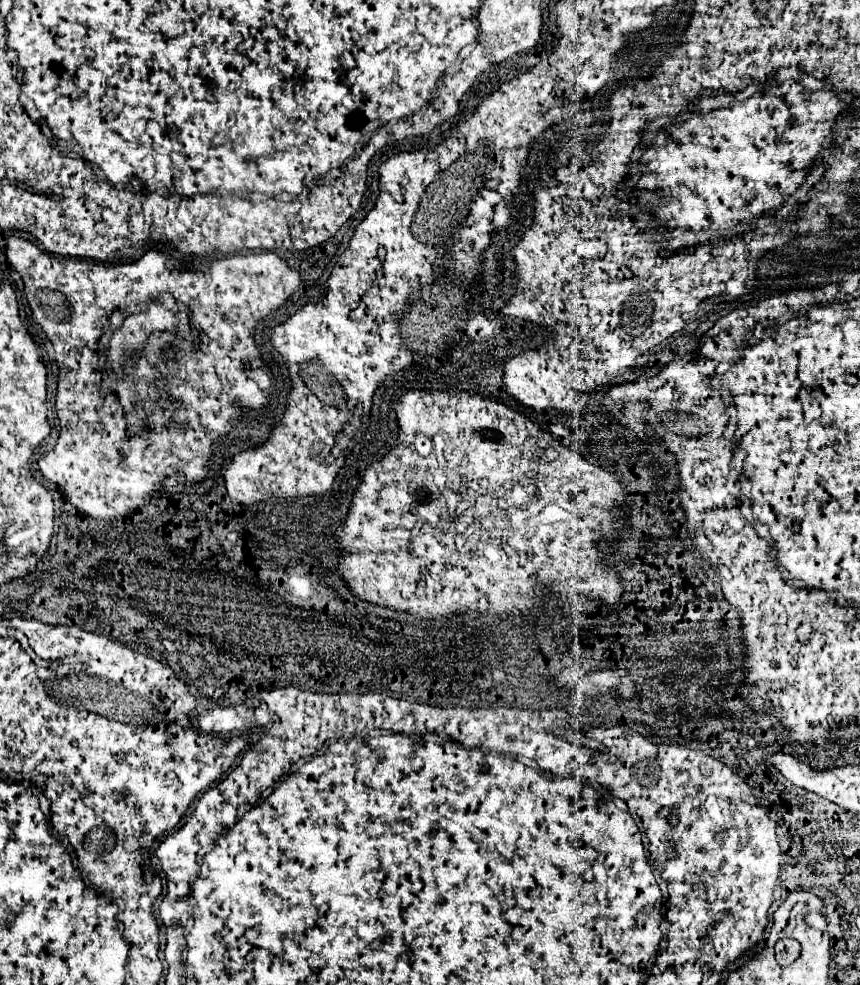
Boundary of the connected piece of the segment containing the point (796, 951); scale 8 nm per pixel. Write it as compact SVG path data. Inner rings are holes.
M782 938L776 942L776 960L780 966L792 964L800 956L800 944L792 938Z

